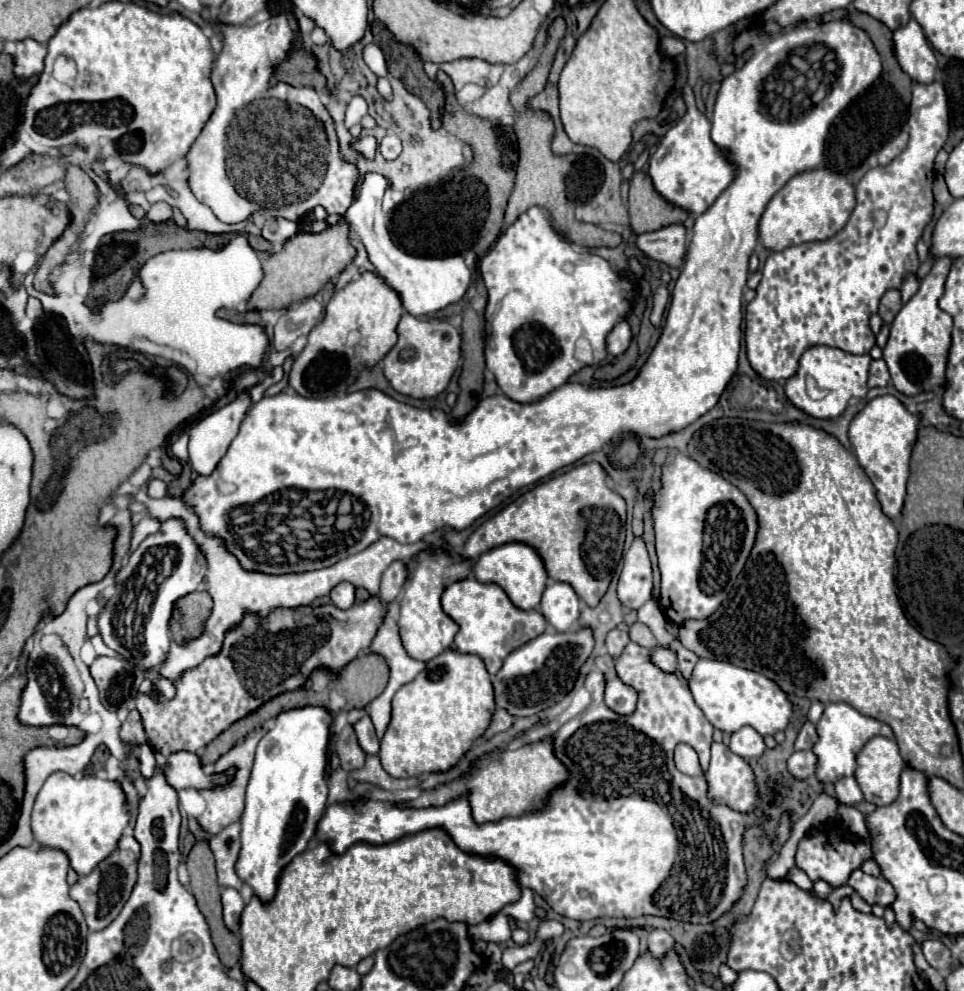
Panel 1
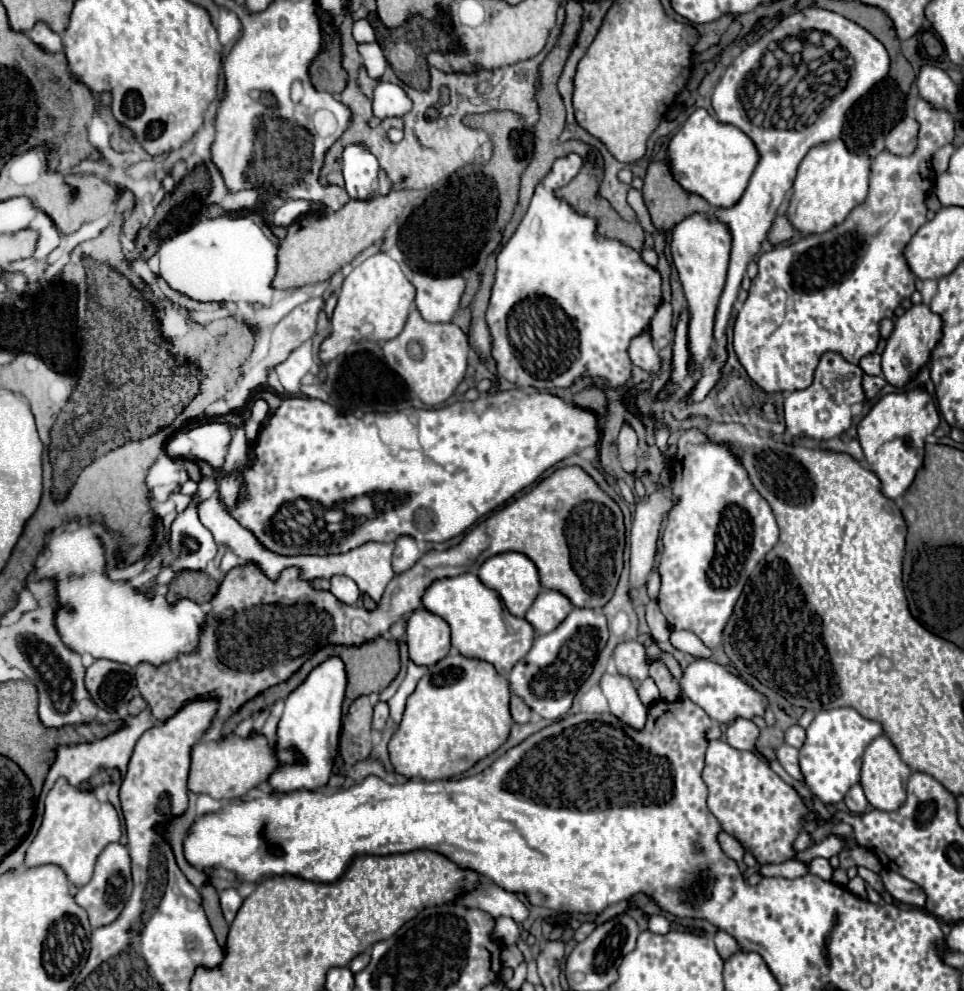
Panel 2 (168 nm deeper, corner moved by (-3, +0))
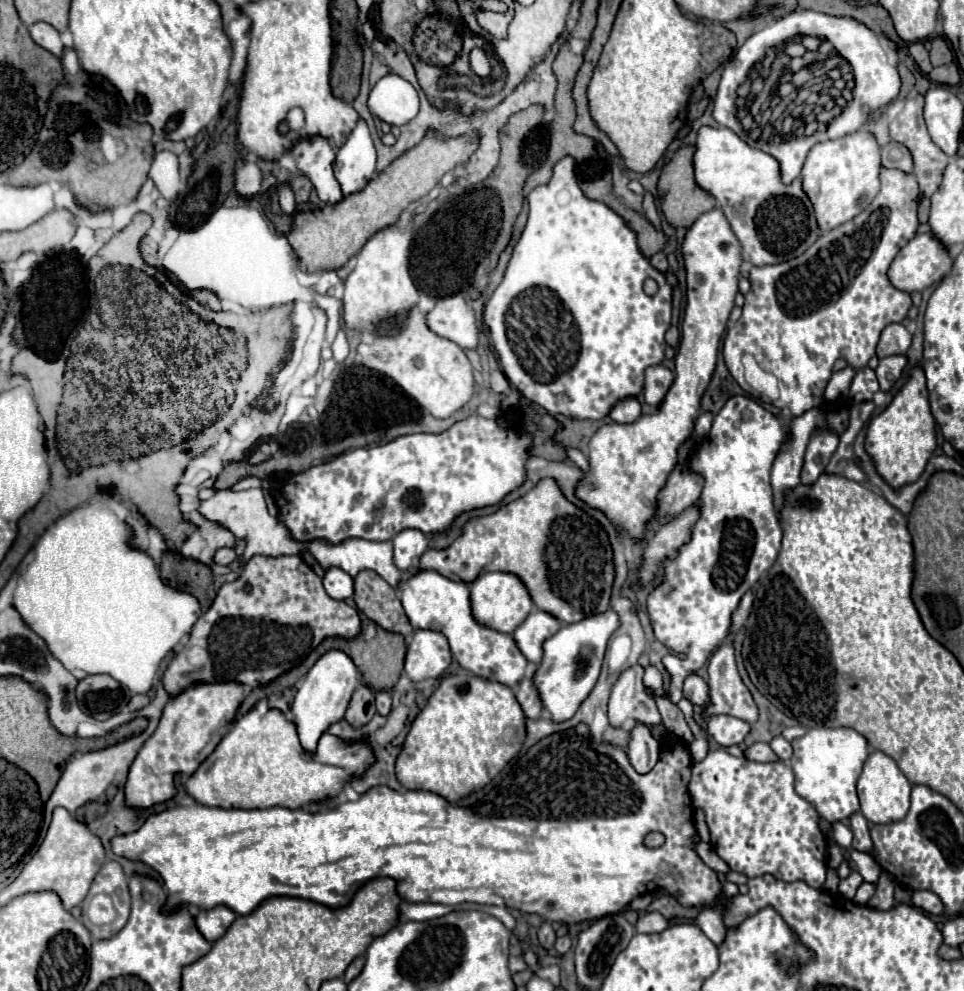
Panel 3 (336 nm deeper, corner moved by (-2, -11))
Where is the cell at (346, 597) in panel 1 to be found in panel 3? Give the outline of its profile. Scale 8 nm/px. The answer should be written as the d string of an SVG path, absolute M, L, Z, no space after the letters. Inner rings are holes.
M331 566L329 570L325 570L323 586L327 594L335 600L345 600L353 596L353 578L349 578L345 570L337 570L337 566Z

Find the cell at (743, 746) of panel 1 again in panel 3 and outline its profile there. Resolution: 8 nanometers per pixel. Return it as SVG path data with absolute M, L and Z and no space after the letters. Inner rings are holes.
M713 716L707 722L707 734L721 746L733 746L733 744L741 744L745 740L749 732L749 724L741 722L739 718L733 716Z

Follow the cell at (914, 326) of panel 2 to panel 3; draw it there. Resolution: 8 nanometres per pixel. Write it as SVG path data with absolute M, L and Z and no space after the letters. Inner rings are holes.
M887 356L887 358L879 360L879 366L877 366L875 374L877 374L879 386L881 386L883 392L887 392L893 386L893 382L901 376L905 364L907 364L905 356Z

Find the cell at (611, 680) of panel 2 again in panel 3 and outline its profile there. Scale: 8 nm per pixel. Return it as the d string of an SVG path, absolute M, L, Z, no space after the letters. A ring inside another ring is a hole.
M635 724L629 736L629 760L639 774L647 774L657 764L657 754L661 752L661 742L655 740L649 732L649 726Z

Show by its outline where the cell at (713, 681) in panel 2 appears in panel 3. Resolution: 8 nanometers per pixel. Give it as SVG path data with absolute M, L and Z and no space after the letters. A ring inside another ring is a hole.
M691 674L685 678L685 684L683 684L683 696L687 700L691 700L693 704L697 706L705 706L707 700L709 700L709 686L703 678L699 678L697 674Z

